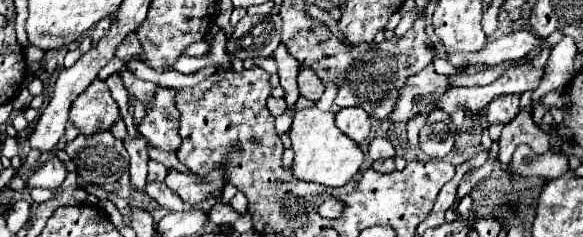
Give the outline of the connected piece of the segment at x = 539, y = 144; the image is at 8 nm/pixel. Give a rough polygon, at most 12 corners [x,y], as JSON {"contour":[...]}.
{"contour":[[520,111],[502,129],[498,161],[510,163],[520,143],[536,153],[550,149],[548,135]]}

